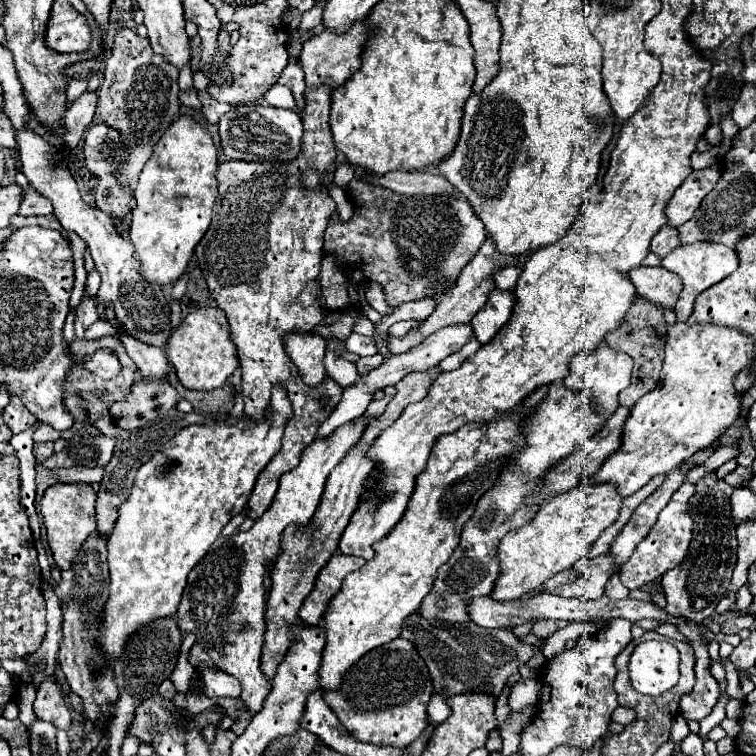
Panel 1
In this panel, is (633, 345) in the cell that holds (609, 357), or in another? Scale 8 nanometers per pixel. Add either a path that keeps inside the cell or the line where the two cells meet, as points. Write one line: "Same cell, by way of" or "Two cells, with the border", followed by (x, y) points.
Two cells, with the border (604, 342), (612, 347), (624, 350), (624, 353), (627, 353), (633, 361), (631, 383), (627, 389), (624, 389), (618, 395), (619, 406)

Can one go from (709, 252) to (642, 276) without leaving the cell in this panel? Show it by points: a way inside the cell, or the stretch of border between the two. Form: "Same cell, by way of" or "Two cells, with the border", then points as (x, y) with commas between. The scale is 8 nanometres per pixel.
Two cells, with the border (659, 266), (671, 271), (681, 280), (681, 293), (674, 308)

